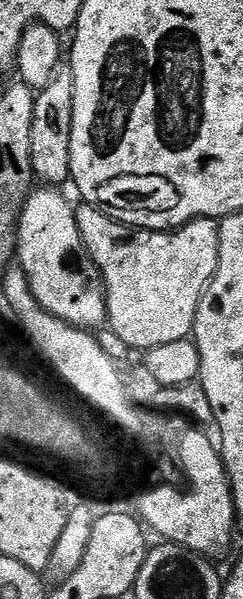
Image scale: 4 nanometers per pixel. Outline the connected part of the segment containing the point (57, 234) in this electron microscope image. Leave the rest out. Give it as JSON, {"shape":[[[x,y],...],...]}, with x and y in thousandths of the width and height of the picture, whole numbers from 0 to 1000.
{"shape":[[[230,316],[136,317],[99,341],[99,352],[82,359],[78,379],[66,384],[66,411],[74,414],[74,439],[95,447],[103,462],[132,479],[136,494],[206,524],[243,533],[284,534],[317,548],[391,549],[407,539],[424,541],[444,531],[444,506],[412,503],[416,489],[379,489],[379,484],[346,486],[317,476],[317,469],[292,456],[263,452],[263,426],[296,419],[313,399],[329,394],[329,384],[313,374],[313,346],[280,341],[263,326],[243,326]]]}

